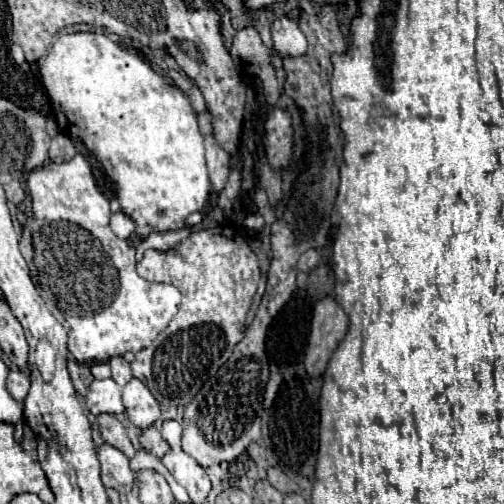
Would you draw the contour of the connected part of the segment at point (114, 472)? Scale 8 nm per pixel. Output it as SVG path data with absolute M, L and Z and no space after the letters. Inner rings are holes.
M103 445L97 451L97 459L101 463L101 481L105 487L115 489L117 493L129 493L135 485L135 473L129 467L129 459L111 445Z

